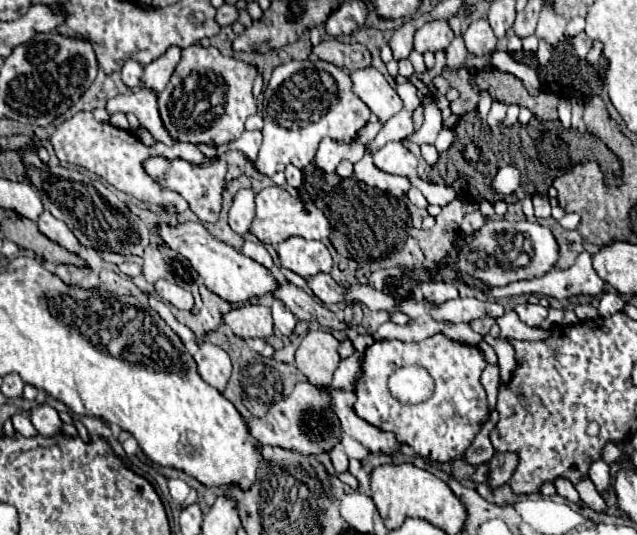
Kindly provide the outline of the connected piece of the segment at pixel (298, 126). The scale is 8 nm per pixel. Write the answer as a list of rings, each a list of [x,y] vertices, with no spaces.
[[[291,60],[273,70],[273,76],[265,88],[263,100],[263,144],[253,168],[265,176],[283,172],[287,164],[305,168],[313,158],[323,138],[353,140],[359,128],[363,128],[371,116],[365,102],[351,92],[351,80],[345,70],[323,60]]]

